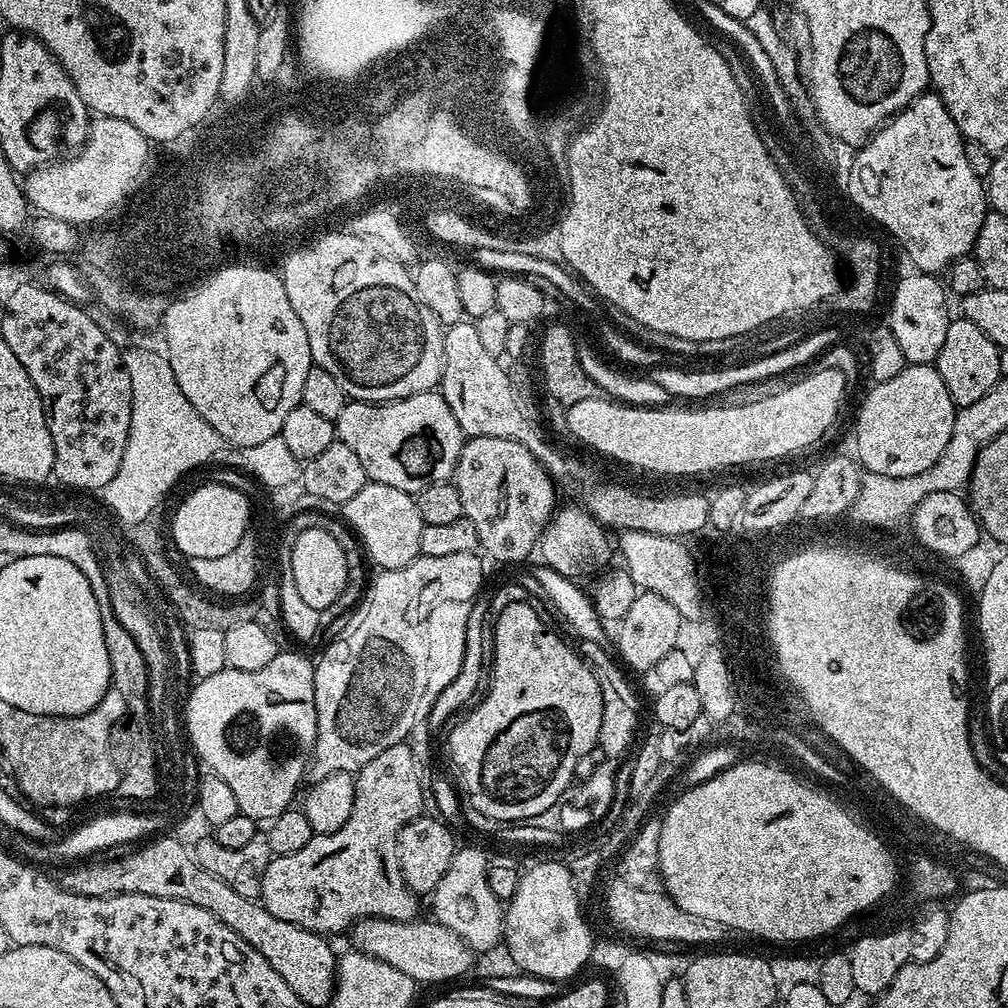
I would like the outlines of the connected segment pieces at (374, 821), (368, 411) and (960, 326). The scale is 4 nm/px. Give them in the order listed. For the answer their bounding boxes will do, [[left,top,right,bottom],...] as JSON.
[[259,743,426,934],[334,390,466,494],[935,318,1000,408]]

